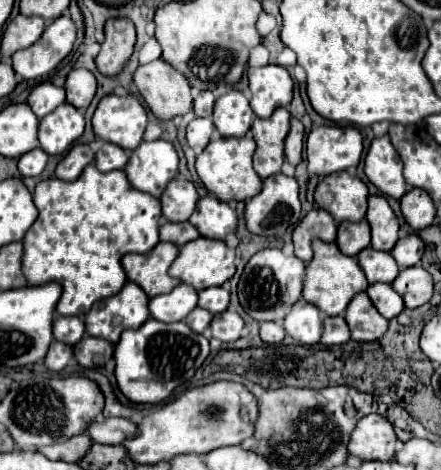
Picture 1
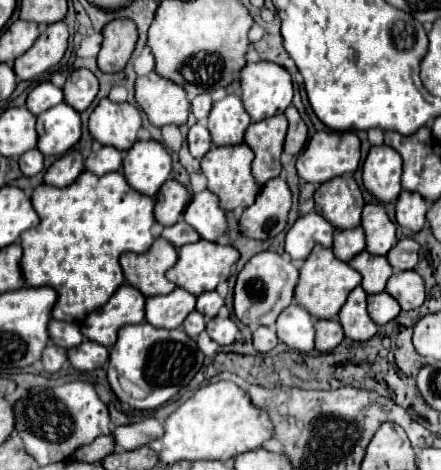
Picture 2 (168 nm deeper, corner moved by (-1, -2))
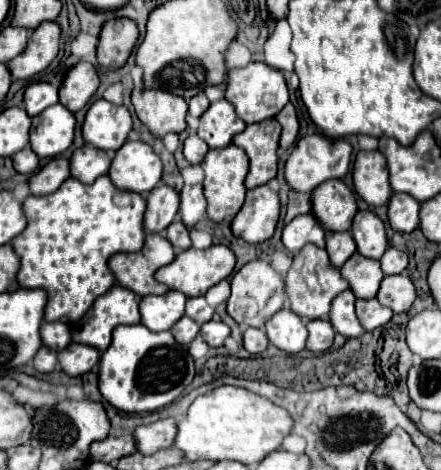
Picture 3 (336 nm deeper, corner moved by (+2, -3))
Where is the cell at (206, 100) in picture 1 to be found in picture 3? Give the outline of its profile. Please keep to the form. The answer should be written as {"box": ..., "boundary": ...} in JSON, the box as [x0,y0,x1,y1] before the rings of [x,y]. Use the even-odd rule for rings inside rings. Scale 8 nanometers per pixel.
{"box":[190,94,210,118],"boundary":[[[198,94],[198,96],[194,96],[192,100],[190,100],[190,114],[192,116],[196,116],[196,118],[200,118],[206,110],[208,110],[208,106],[210,106],[210,102],[208,102],[208,98],[206,98],[206,94]]]}

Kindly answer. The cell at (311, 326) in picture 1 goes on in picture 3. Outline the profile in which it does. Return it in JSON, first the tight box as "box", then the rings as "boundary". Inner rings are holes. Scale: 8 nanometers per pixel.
{"box":[266,306,308,354],"boundary":[[[288,306],[278,310],[266,322],[266,334],[268,340],[286,354],[298,354],[306,348],[306,338],[308,338],[306,324]]]}

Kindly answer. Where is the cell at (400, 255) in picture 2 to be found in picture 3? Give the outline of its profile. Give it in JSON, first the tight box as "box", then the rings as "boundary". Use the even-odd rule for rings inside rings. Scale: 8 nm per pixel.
{"box":[380,246,408,274],"boundary":[[[390,246],[384,256],[380,258],[382,262],[382,272],[384,274],[400,274],[408,268],[408,254],[404,250],[398,250],[394,246]]]}

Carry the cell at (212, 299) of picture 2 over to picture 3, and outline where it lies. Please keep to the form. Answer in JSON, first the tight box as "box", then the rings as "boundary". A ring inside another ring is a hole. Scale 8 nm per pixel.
{"box":[186,296,214,324],"boundary":[[[198,296],[198,298],[188,298],[188,302],[186,302],[186,314],[188,314],[192,320],[196,320],[198,324],[204,324],[204,322],[212,320],[214,308],[212,308],[212,306],[206,302],[206,298],[202,298],[202,296]]]}

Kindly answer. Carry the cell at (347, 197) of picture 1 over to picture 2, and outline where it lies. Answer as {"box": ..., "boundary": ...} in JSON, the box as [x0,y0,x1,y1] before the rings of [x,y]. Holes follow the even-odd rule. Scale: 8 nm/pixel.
{"box":[315,177,361,229],"boundary":[[[335,177],[315,191],[315,211],[335,229],[353,229],[361,223],[361,189],[353,177]]]}

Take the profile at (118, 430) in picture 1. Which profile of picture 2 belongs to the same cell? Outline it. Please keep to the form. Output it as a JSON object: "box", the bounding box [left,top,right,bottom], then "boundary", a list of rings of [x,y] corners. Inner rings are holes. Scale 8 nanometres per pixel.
{"box":[113,419,163,449],"boundary":[[[145,419],[145,421],[139,421],[139,423],[121,425],[113,433],[117,445],[123,447],[123,449],[143,447],[143,445],[151,443],[153,439],[157,439],[161,435],[163,435],[163,423],[157,421],[157,419]]]}

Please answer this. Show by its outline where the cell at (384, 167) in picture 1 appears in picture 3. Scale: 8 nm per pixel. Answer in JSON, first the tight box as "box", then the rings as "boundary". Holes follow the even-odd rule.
{"box":[354,150,392,206],"boundary":[[[360,150],[354,162],[354,188],[370,206],[384,206],[392,196],[386,158],[382,152]]]}

